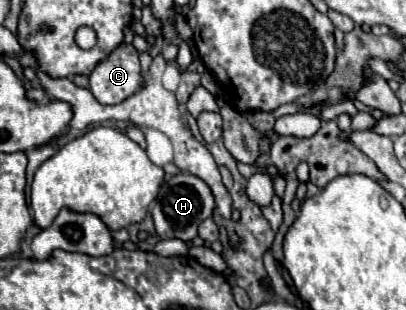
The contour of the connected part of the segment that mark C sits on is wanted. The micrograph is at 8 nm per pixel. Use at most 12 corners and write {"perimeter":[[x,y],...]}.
{"perimeter":[[134,45],[116,47],[90,75],[90,91],[116,105],[142,85]]}

